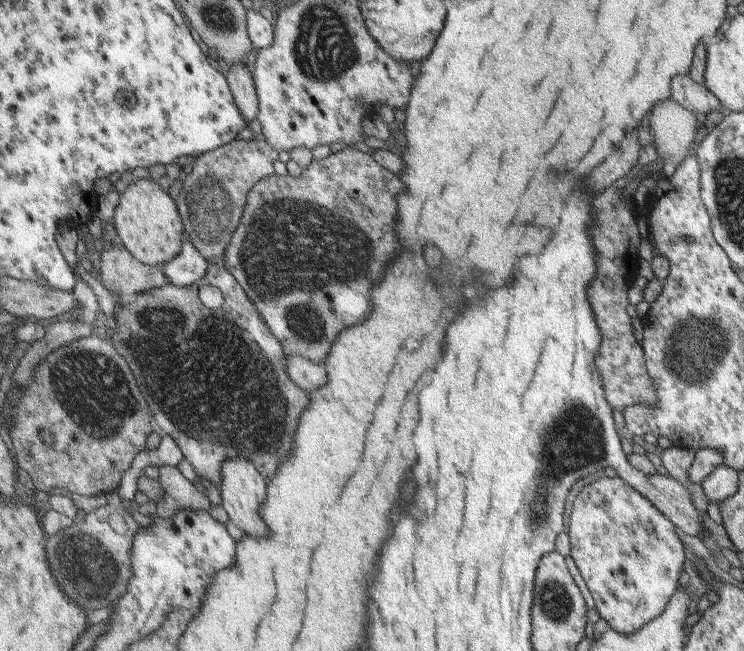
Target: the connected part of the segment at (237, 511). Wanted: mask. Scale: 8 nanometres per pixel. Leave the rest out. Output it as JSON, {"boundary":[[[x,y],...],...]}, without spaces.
{"boundary":[[[233,457],[225,459],[223,466],[223,479],[219,490],[221,491],[222,503],[229,513],[230,519],[242,528],[245,533],[253,536],[265,536],[267,528],[259,514],[259,506],[265,502],[265,478],[257,470],[257,465],[251,459]]]}

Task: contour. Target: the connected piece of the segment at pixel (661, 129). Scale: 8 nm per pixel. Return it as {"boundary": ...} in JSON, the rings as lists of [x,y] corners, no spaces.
{"boundary":[[[669,100],[669,104],[657,104],[657,108],[653,108],[653,116],[649,116],[649,130],[657,158],[661,158],[663,162],[660,175],[665,177],[671,176],[687,157],[695,156],[695,147],[705,132],[701,121],[674,100]]]}

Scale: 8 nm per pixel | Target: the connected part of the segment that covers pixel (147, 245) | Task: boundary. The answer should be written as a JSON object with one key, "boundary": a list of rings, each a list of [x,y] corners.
{"boundary":[[[151,179],[133,181],[121,194],[112,221],[117,227],[121,243],[143,264],[163,267],[182,251],[186,228],[182,227],[183,220],[175,199]]]}

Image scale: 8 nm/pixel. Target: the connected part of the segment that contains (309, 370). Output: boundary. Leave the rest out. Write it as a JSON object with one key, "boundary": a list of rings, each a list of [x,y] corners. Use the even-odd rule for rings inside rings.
{"boundary":[[[289,355],[287,358],[288,379],[297,385],[297,388],[305,388],[305,392],[317,390],[325,384],[325,372],[323,366],[311,364],[309,358]]]}

